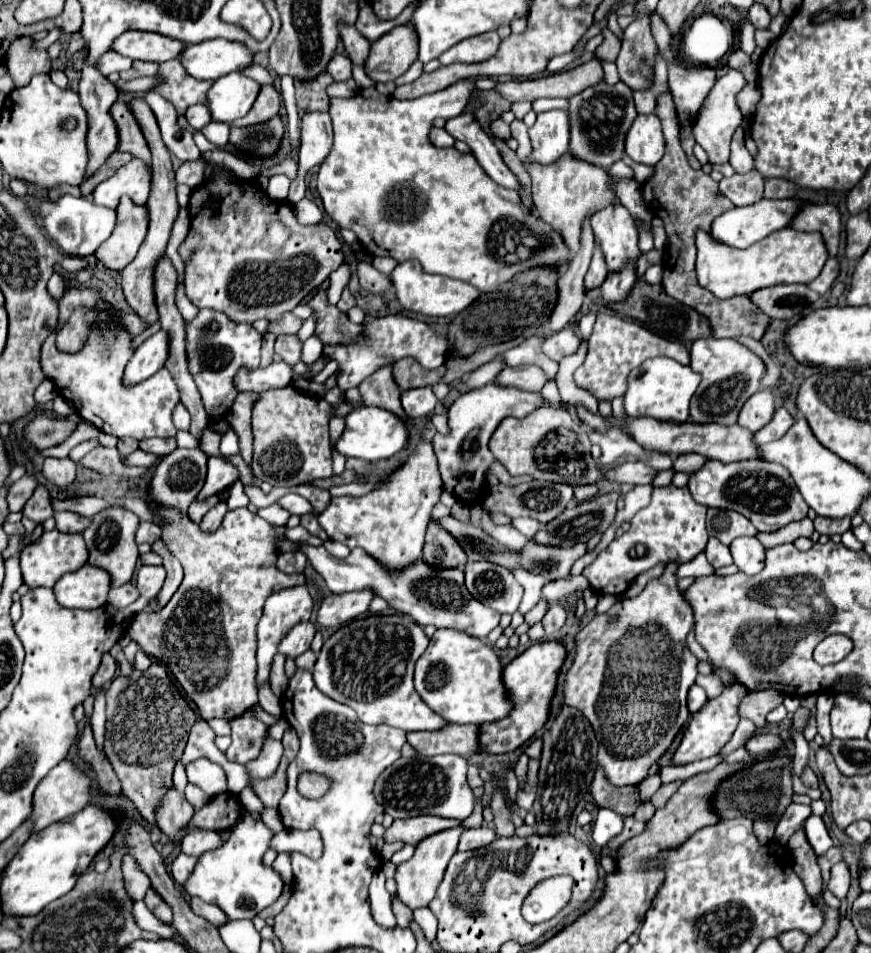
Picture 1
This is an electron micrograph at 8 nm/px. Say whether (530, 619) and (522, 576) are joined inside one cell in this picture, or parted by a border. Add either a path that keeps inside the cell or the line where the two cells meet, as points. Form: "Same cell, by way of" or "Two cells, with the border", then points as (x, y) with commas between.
Two cells, with the border (525, 616), (542, 600)

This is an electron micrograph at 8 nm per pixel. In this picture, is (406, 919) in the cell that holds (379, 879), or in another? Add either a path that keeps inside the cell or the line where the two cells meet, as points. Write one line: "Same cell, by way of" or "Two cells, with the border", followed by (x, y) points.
Two cells, with the border (392, 896), (390, 898), (390, 902), (398, 926)

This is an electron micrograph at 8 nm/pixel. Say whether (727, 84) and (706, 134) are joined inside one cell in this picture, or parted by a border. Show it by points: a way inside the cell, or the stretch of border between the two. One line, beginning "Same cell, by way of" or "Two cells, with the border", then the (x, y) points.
Same cell, by way of (715, 121)

